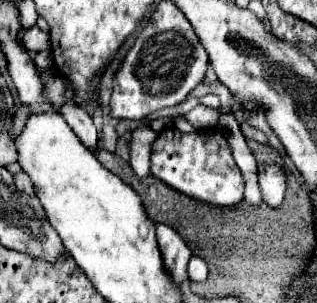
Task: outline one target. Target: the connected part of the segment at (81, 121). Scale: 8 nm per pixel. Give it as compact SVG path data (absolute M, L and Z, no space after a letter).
M68 103L68 105L64 105L62 109L62 117L66 119L66 123L74 129L74 133L78 135L78 139L90 149L90 151L96 151L96 127L94 127L94 123L92 123L92 119L90 119L90 115L82 109L82 107L78 107L76 103Z

